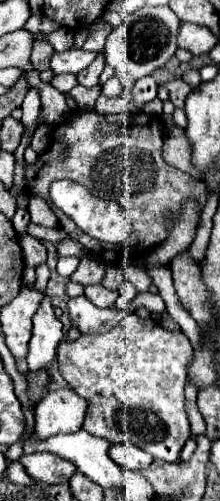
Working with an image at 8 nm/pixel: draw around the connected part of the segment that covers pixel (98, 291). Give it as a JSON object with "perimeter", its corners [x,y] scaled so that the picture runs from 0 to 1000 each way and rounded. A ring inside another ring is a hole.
{"perimeter":[[[400,569],[400,573],[382,577],[382,589],[391,589],[436,613],[509,613],[518,601],[527,601],[527,593],[536,593],[527,581],[500,581],[500,577],[464,573],[464,569]]]}

